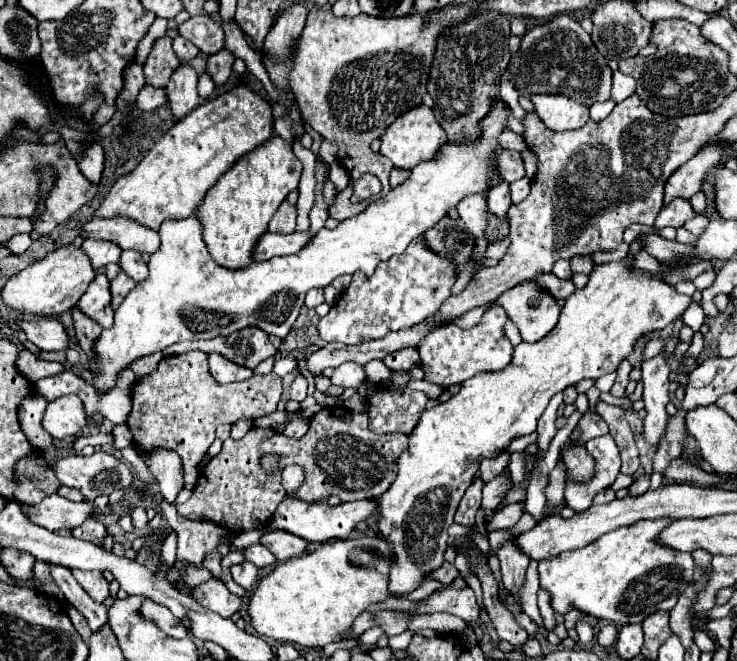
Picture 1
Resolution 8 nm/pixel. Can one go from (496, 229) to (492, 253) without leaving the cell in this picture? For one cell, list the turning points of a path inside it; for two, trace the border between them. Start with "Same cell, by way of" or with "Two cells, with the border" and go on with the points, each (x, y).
Two cells, with the border (488, 245), (493, 244), (493, 242), (499, 242), (500, 240), (509, 237)

